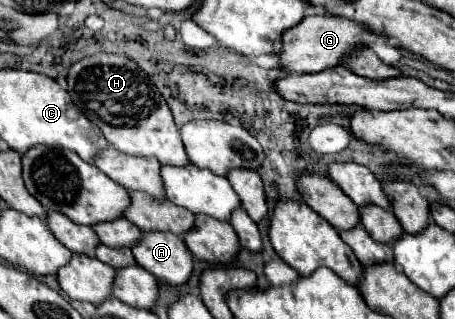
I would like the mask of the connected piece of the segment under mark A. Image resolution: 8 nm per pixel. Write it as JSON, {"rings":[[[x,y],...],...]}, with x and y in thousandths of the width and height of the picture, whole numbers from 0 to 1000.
{"rings":[[[314,727],[288,790],[310,840],[371,890],[402,890],[424,853],[420,796],[380,727]]]}

